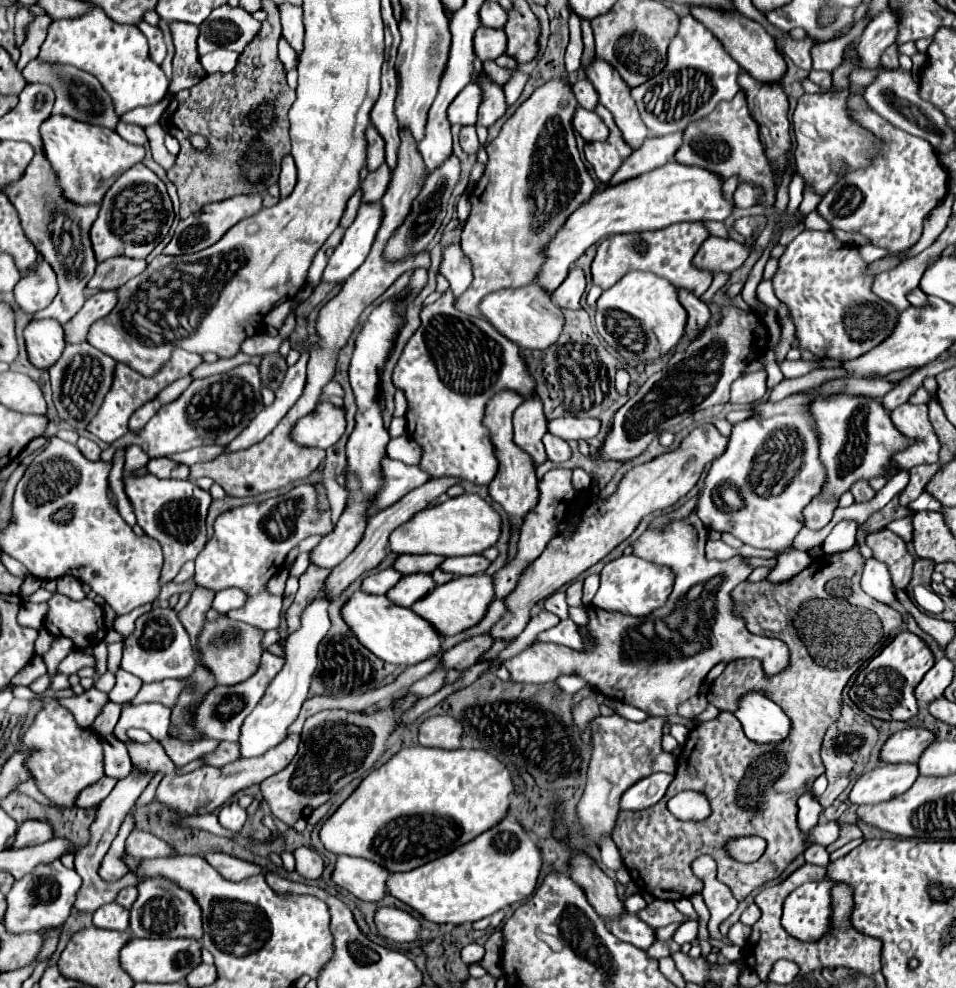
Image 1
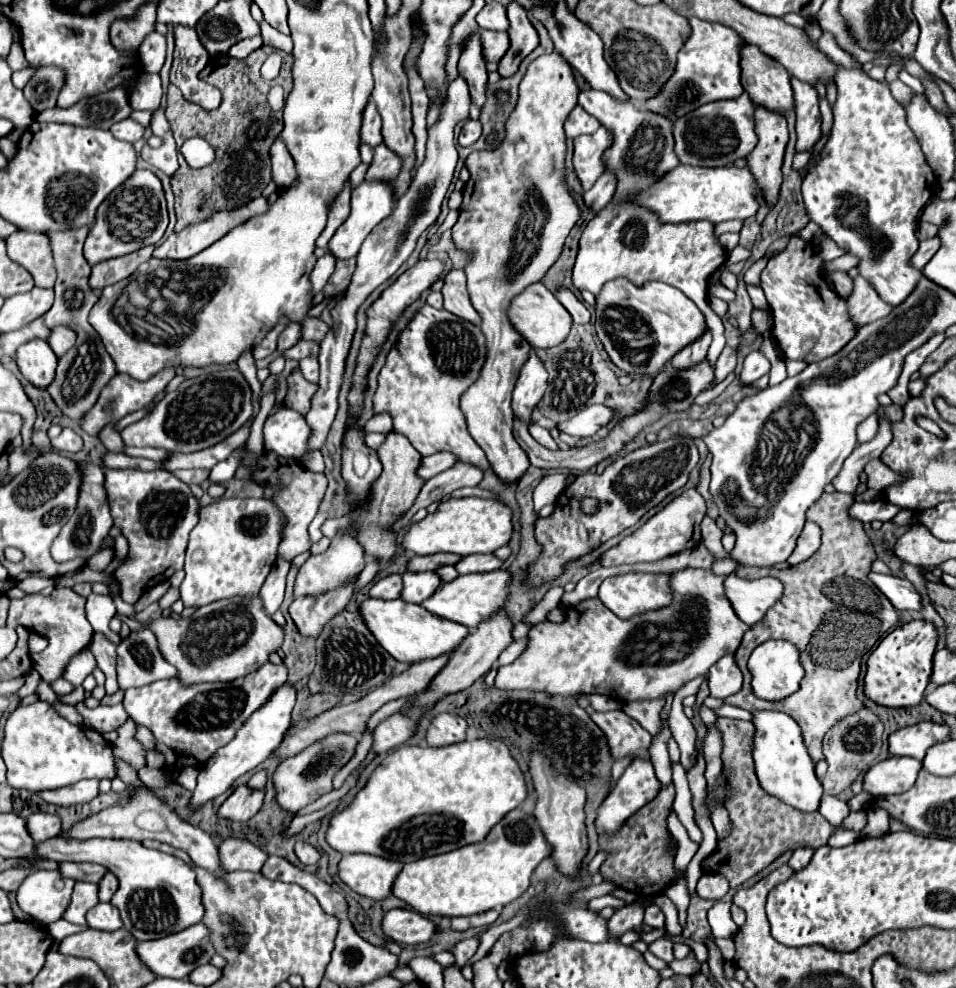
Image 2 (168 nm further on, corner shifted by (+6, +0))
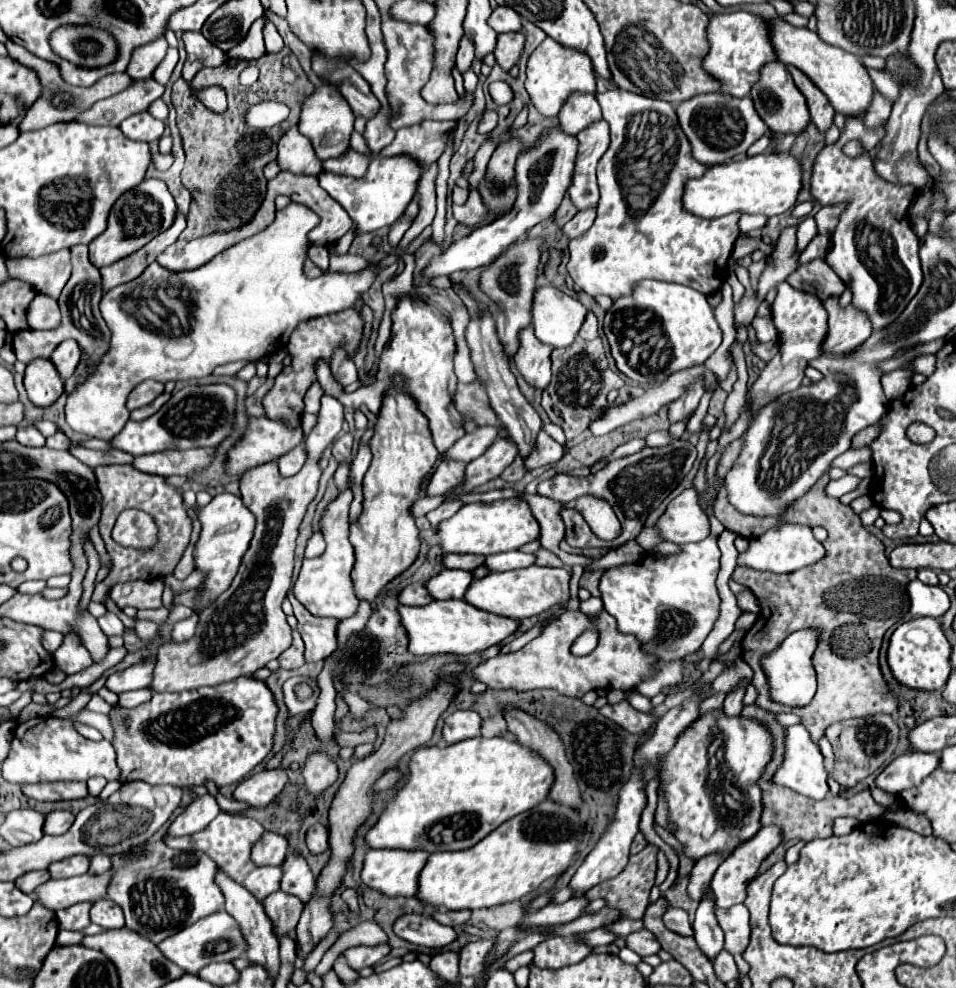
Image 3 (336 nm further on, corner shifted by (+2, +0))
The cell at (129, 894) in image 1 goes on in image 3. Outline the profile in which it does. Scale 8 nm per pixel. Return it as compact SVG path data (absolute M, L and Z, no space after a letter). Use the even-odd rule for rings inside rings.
M94 855L88 873L106 873L110 869L110 857L108 855Z

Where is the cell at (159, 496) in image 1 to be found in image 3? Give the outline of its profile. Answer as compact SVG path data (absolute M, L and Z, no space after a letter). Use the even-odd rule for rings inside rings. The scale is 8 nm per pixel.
M132 465L96 467L94 473L96 473L96 479L98 479L98 489L102 493L102 509L104 509L102 519L100 519L100 535L102 535L106 549L108 549L112 561L114 561L108 577L102 583L98 583L96 589L94 589L94 601L104 601L112 585L116 585L116 583L136 581L136 579L152 581L152 579L160 579L160 577L172 573L174 567L178 565L178 561L182 559L188 543L190 543L192 519L186 511L186 505L184 505L184 499L182 499L182 489L168 485L166 479L160 477L160 475L140 473ZM124 509L140 509L140 511L146 511L148 515L152 515L152 519L156 521L156 527L158 527L156 545L152 545L150 549L132 549L132 547L118 545L110 537L110 531L116 523L116 517Z

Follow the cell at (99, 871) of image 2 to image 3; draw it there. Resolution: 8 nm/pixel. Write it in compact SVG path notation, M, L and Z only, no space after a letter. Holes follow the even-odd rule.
M72 855L62 861L56 861L48 867L52 879L64 879L64 877L74 877L74 875L84 875L88 871L90 857L86 855Z

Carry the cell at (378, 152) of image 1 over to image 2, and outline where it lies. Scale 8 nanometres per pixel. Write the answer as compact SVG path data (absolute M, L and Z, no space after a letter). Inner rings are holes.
M370 99L364 113L362 113L362 129L360 129L360 137L362 143L368 143L372 147L380 145L382 137L380 137L380 115L376 109L376 103Z

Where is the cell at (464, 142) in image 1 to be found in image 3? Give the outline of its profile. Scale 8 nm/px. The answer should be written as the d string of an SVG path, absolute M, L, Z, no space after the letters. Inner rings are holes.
M486 111L484 115L482 115L482 119L480 119L480 123L478 123L478 133L490 133L494 127L496 127L496 119L498 119L498 115L494 113L494 111Z

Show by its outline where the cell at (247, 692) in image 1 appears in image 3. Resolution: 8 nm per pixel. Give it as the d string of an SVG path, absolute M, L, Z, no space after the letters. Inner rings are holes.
M240 677L222 687L200 687L194 691L182 693L156 693L152 689L152 701L146 705L138 705L134 709L114 709L110 713L114 727L114 749L118 753L120 765L120 781L136 781L142 779L152 785L202 785L206 779L212 779L218 787L228 783L238 783L244 775L248 775L264 757L272 751L272 739L276 731L276 715L278 705L274 701L274 693L266 685L266 681L254 677ZM124 717L132 717L128 729L122 727Z

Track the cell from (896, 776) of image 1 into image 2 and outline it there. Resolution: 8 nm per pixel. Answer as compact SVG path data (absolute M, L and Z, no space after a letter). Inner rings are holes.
M888 757L868 769L864 777L864 791L874 797L904 793L914 785L920 769L922 761L914 757Z

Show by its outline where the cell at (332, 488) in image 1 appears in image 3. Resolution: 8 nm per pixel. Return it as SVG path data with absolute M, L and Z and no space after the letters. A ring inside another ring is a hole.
M402 381L388 391L378 415L376 433L370 439L372 463L364 475L364 501L360 517L350 525L350 543L356 551L356 565L352 571L354 591L358 599L372 601L378 591L412 565L418 555L420 539L412 517L412 505L422 495L422 483L434 469L438 451L432 443L428 421L416 409L416 403L404 391Z

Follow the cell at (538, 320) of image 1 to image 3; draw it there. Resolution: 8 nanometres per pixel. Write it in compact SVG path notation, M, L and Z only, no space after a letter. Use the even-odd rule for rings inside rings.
M538 287L532 301L532 327L536 337L552 347L566 347L578 335L578 329L586 317L586 307L554 289Z

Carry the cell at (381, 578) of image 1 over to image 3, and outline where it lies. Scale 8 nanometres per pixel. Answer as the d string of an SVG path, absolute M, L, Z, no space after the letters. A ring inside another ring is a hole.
M412 583L412 585L406 585L400 593L398 593L398 601L402 605L426 605L432 601L432 597L428 597L424 585L420 583Z

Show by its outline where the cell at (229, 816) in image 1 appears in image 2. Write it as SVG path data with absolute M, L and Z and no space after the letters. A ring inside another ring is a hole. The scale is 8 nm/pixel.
M240 785L234 789L234 793L220 805L218 815L232 819L232 821L248 821L254 817L264 803L264 791L262 789L250 789L248 785Z

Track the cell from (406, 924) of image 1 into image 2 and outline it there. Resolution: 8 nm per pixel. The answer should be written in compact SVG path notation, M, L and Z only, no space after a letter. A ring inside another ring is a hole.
M408 909L388 911L384 915L382 929L384 929L386 937L390 937L392 941L396 941L400 945L426 943L436 933L434 921L430 921L428 917L424 917L416 911L408 911Z

